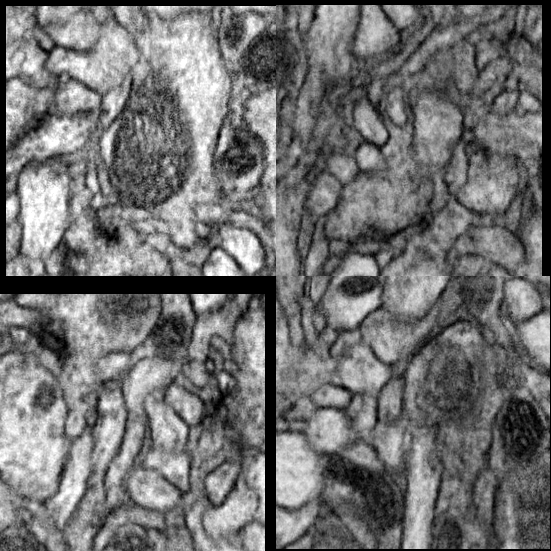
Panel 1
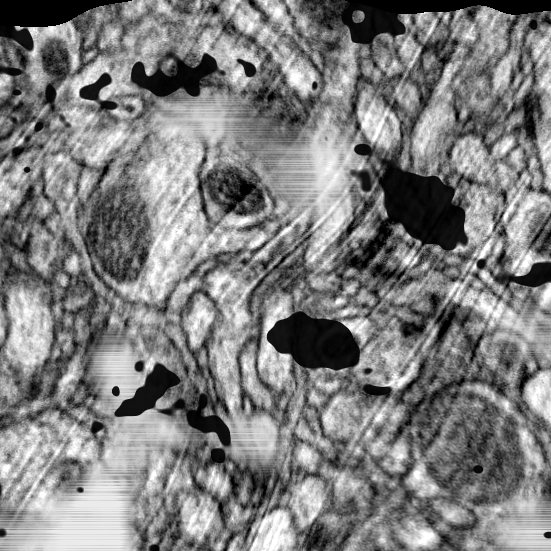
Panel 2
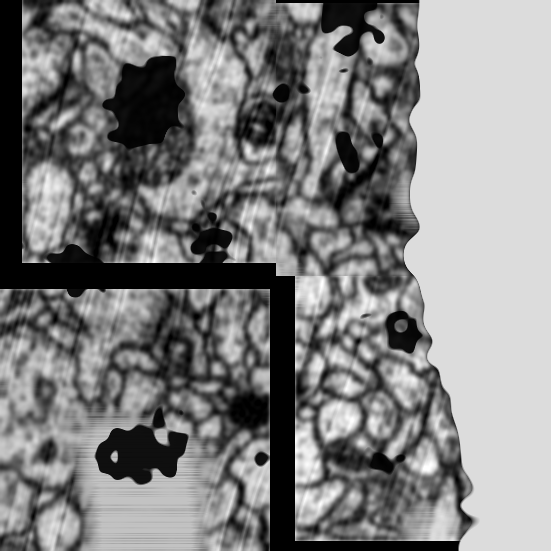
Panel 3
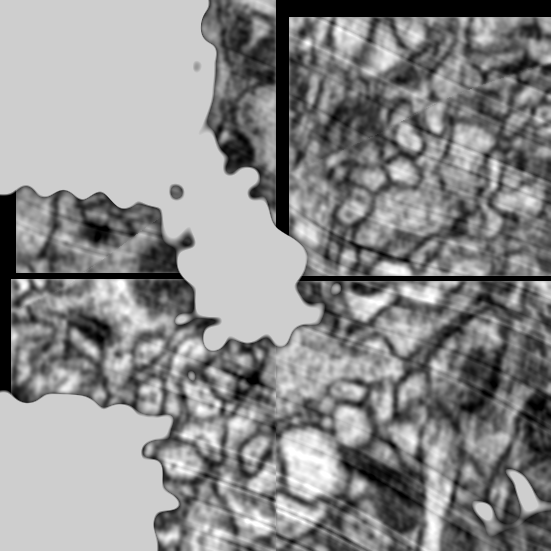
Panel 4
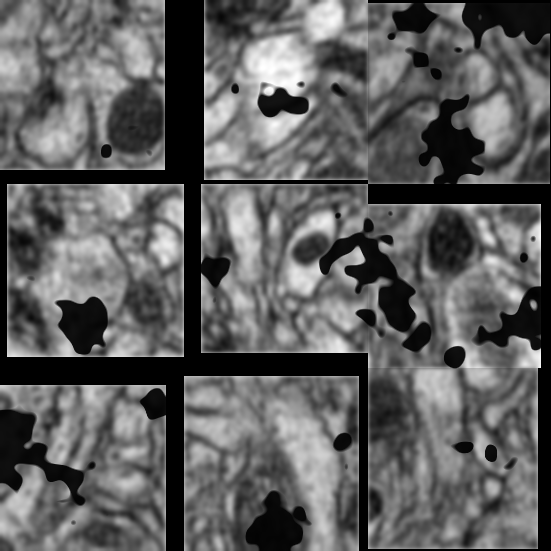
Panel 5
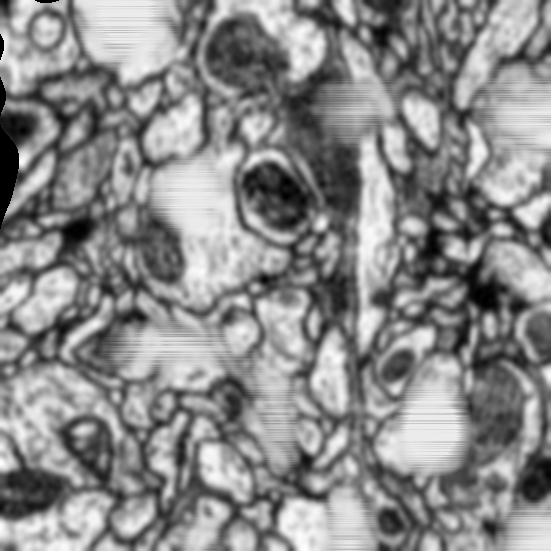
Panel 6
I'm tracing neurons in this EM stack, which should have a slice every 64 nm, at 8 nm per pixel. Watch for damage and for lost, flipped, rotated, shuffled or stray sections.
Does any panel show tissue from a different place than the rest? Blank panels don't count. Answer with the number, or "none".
none

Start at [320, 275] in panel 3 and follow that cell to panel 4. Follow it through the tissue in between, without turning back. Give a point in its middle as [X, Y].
[347, 259]

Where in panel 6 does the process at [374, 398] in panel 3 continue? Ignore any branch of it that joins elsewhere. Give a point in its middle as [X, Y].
[390, 524]

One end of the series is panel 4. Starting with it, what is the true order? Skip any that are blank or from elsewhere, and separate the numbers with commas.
4, 1, 5, 3, 2, 6

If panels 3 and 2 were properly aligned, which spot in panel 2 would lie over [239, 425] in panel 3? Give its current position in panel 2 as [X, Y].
[253, 498]

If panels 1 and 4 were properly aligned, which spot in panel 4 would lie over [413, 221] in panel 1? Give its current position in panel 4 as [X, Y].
[445, 226]

